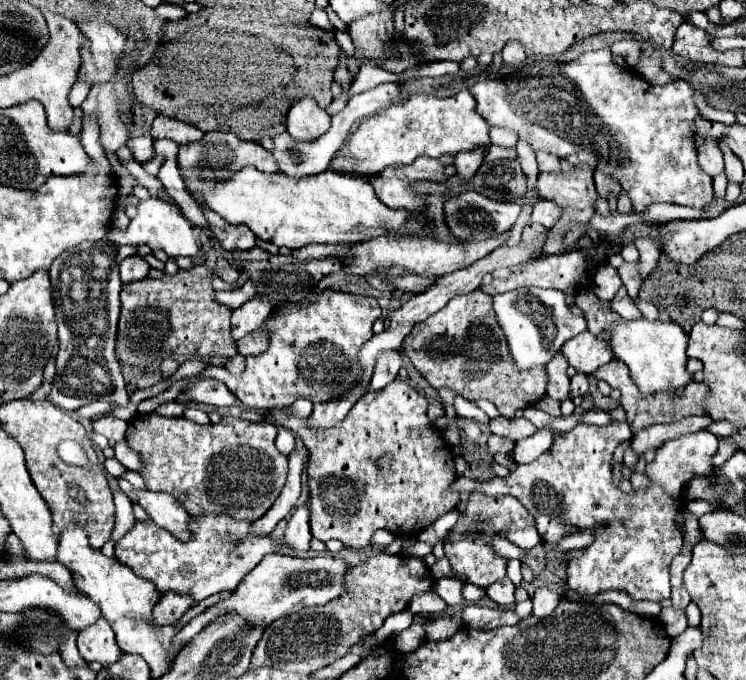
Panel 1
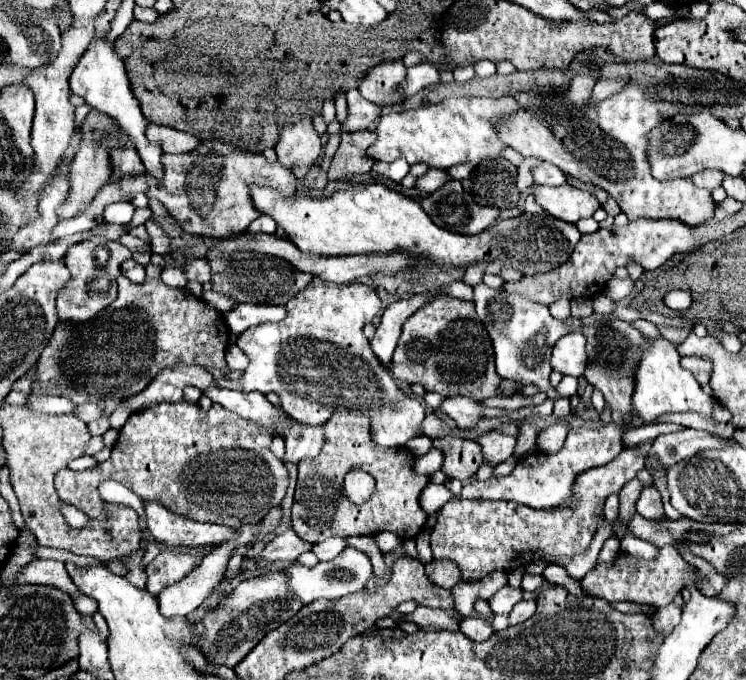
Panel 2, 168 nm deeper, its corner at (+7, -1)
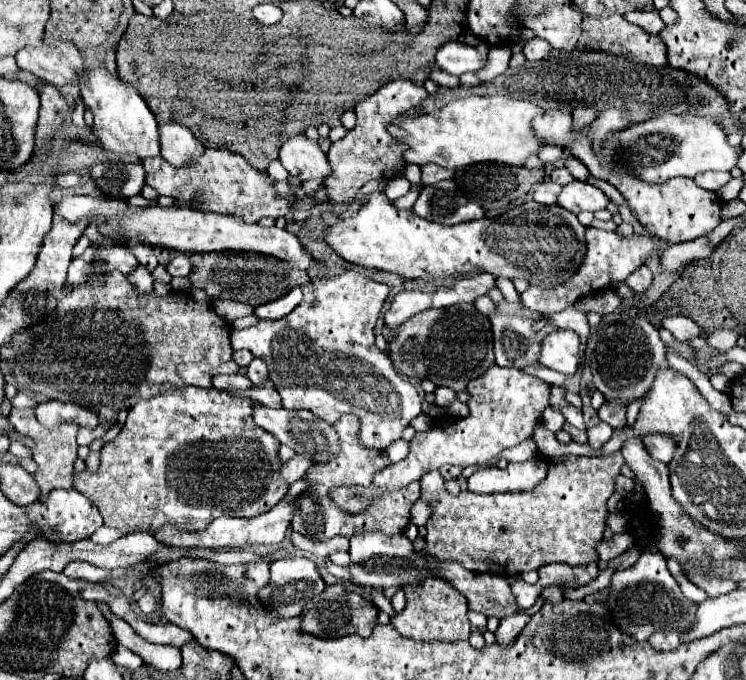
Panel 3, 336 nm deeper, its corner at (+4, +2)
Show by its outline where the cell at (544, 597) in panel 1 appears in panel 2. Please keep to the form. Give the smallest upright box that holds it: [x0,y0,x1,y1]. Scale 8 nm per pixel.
[509,600,537,626]

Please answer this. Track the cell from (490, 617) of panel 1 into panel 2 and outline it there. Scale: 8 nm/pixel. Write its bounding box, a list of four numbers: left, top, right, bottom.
[461,616,493,642]

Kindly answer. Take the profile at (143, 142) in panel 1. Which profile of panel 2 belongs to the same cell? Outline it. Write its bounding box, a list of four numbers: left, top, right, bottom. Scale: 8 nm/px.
[111,148,145,176]

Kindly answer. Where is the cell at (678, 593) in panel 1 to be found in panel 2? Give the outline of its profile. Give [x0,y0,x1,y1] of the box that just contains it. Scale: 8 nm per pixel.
[653,602,681,636]

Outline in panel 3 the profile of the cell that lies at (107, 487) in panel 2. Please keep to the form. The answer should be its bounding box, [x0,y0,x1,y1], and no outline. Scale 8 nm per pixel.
[90,525,138,544]

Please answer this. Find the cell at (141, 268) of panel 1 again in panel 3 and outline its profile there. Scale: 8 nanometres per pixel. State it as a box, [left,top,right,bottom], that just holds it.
[128,267,152,293]

